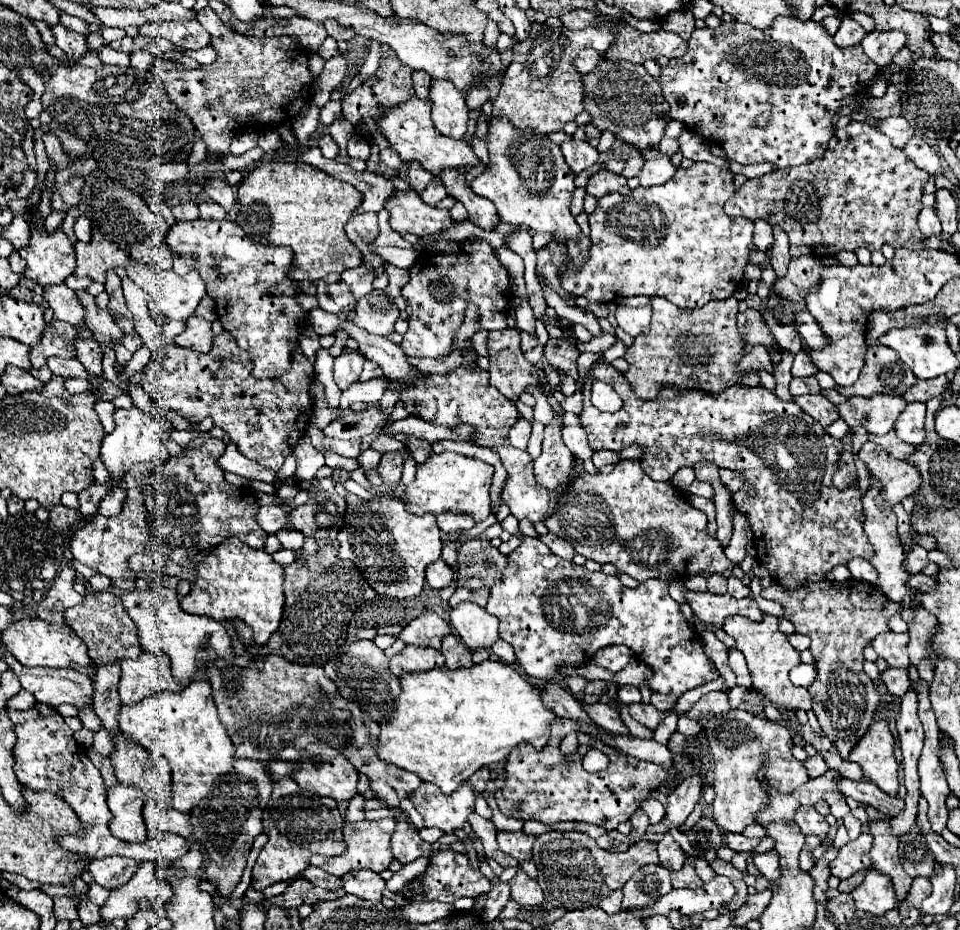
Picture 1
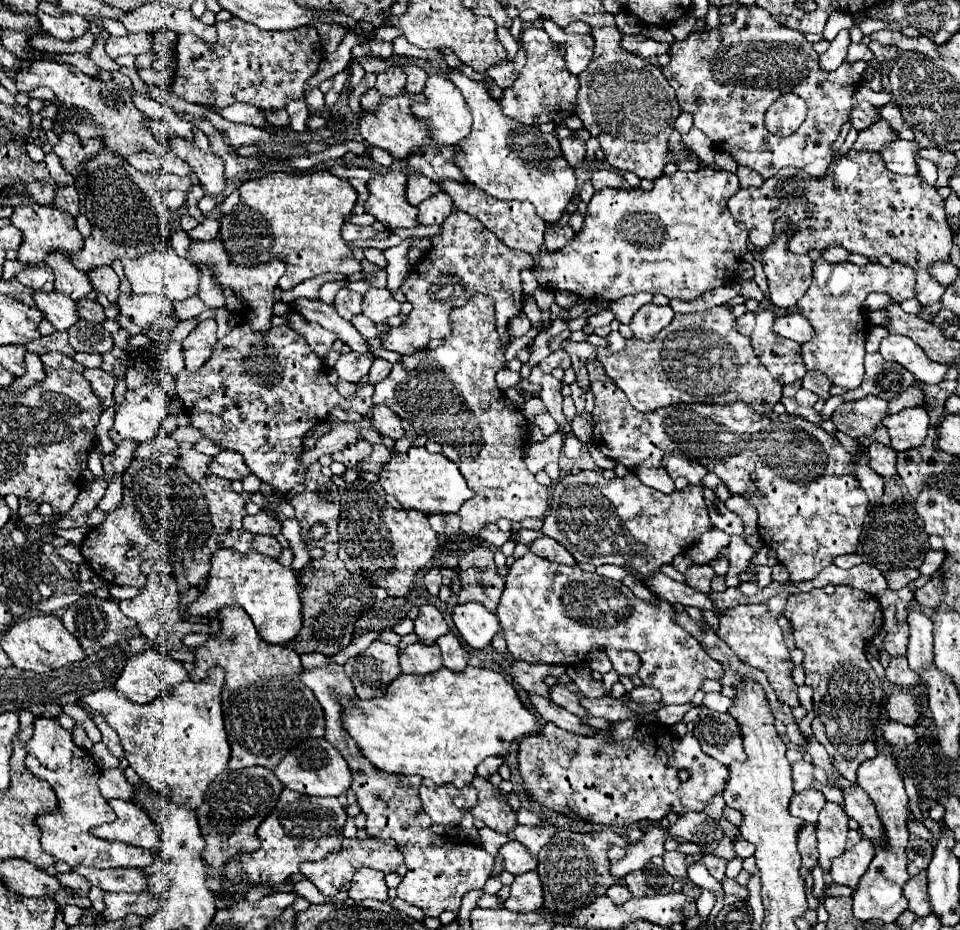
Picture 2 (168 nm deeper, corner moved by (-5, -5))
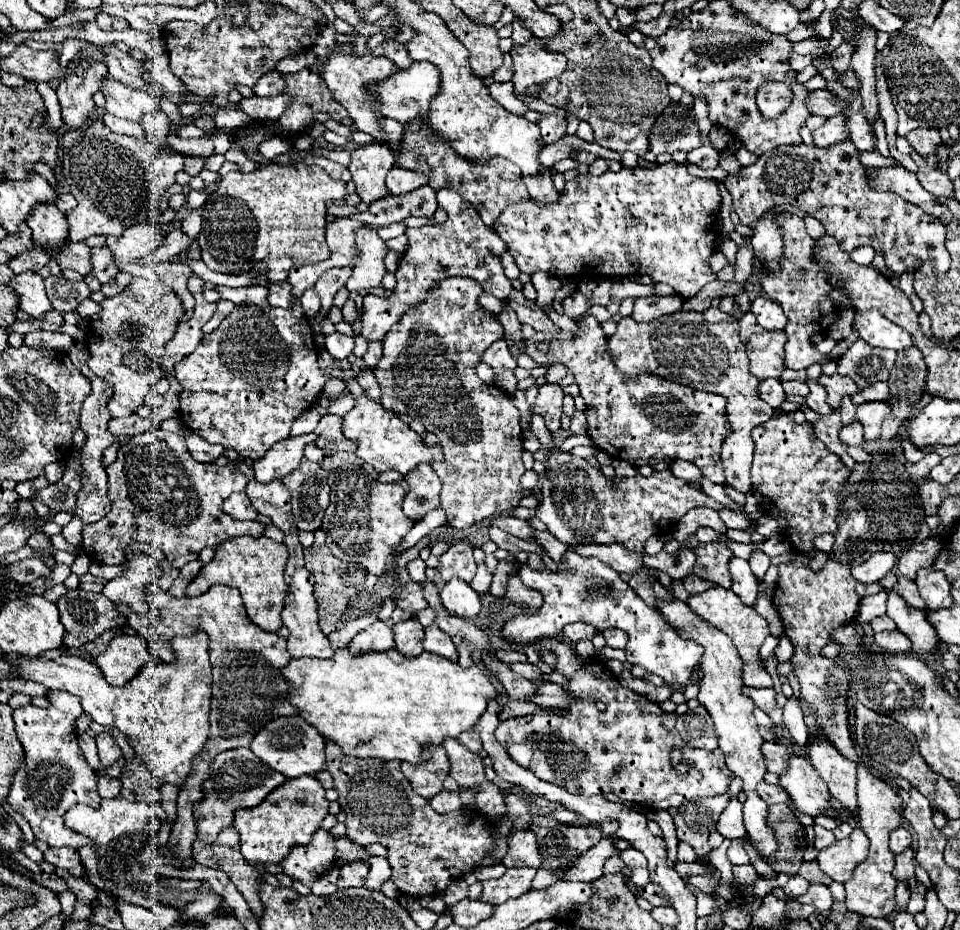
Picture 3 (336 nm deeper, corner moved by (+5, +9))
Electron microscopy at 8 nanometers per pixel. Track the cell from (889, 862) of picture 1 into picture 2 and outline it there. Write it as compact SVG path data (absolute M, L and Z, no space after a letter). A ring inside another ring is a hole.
M853 782L849 788L843 788L843 800L847 816L859 824L861 834L875 842L883 840L883 824L879 822L875 804L869 800L867 792L863 792L863 788L859 788L859 784Z

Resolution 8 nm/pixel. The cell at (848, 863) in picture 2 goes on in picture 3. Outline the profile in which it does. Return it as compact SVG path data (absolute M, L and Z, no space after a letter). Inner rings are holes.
M855 828L847 838L835 840L829 848L817 856L819 868L835 882L847 882L859 862L867 858L867 836L861 828Z

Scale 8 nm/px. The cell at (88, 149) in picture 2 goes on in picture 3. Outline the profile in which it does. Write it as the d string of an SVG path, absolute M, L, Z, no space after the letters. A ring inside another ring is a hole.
M81 62L69 78L61 80L57 96L61 102L63 124L69 130L85 128L91 120L95 120L97 106L91 96L99 92L103 76L107 76L107 66L103 62Z

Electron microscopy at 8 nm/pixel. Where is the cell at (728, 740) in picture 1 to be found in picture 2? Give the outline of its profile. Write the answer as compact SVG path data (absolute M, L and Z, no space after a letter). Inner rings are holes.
M701 706L693 734L699 740L703 752L725 766L729 766L735 760L747 760L739 726L735 720L731 720L729 714L713 712Z

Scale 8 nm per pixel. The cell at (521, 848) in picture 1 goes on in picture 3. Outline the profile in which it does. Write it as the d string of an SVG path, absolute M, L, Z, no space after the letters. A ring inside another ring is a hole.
M449 740L443 742L443 748L449 754L451 760L451 778L461 786L461 788L475 788L479 790L481 784L485 782L485 766L479 754L469 752L465 746L459 744L459 740Z

